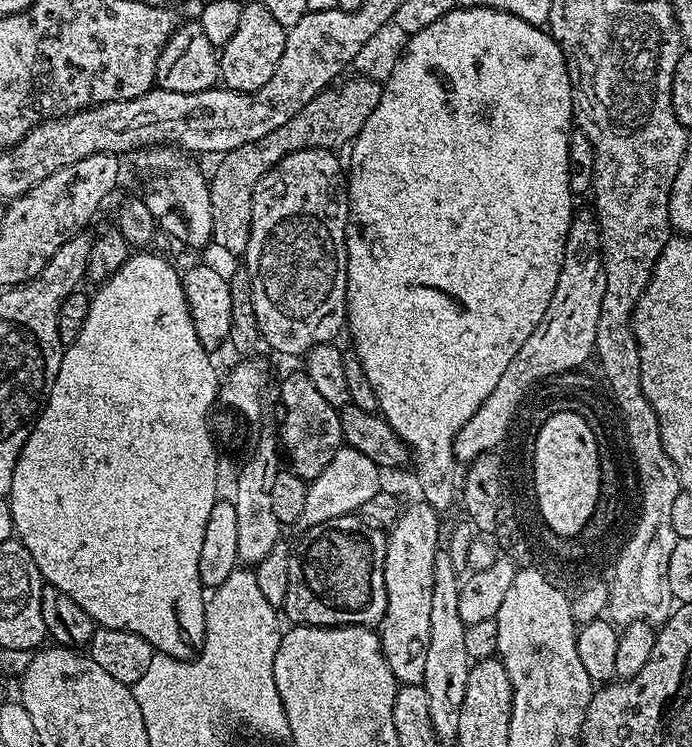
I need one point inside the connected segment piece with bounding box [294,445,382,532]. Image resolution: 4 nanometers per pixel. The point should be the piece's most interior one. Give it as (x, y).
(351, 478)

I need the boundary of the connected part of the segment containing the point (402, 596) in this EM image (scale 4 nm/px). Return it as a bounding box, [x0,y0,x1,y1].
[378,502,442,685]

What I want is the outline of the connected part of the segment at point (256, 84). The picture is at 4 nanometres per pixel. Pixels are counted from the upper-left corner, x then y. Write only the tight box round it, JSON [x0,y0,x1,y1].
[218,2,288,92]

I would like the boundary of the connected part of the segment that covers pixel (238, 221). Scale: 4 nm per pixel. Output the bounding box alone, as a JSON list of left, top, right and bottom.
[208,74,383,258]

